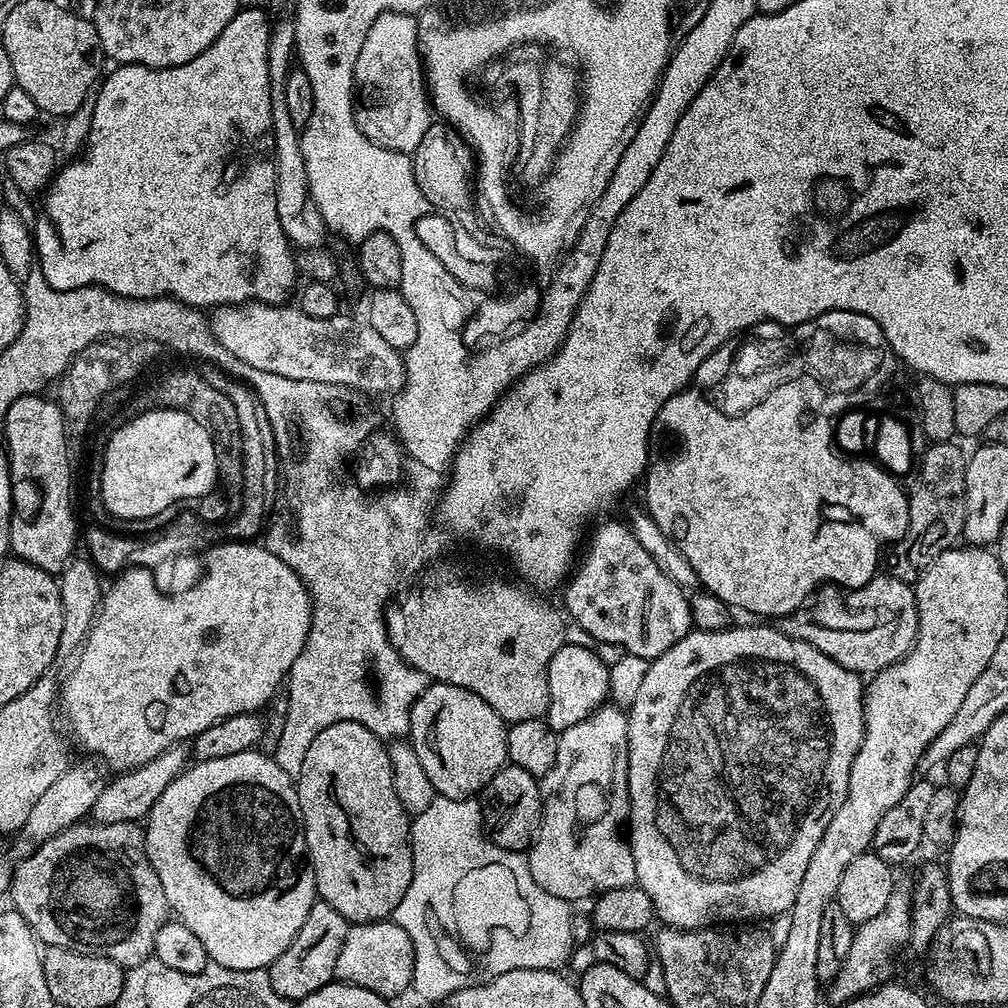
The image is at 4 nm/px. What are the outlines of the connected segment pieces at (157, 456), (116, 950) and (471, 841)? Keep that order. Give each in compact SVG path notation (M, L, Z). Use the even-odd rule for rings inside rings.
M159 407L141 411L133 420L126 421L116 433L113 431L107 439L100 494L109 517L117 516L120 520L148 520L151 516L166 511L171 504L180 504L183 500L195 502L200 497L209 495L217 484L216 447L208 433L208 427L203 420L196 419L183 408Z
M135 823L73 824L50 838L48 843L39 845L35 852L23 857L19 863L12 874L10 900L16 903L13 904L15 911L26 918L41 945L69 948L91 956L105 956L118 962L125 970L153 955L156 935L168 923L170 909L162 882L148 860L144 833ZM52 848L61 848L64 853L52 860Z
M436 796L426 810L422 810L414 816L410 827L412 829L412 857L414 858L414 874L410 882L410 890L398 902L394 919L402 930L410 934L410 942L414 946L414 974L412 975L411 991L417 992L424 1000L440 1000L452 995L453 992L469 988L475 984L484 984L487 980L492 980L498 974L506 974L510 970L538 970L563 969L563 964L567 962L568 955L572 952L572 908L573 905L562 898L554 898L554 894L546 894L538 882L534 882L534 874L530 874L527 855L511 852L502 846L498 846L488 836L484 830L482 819L482 808L475 799L471 800L451 800L445 796Z

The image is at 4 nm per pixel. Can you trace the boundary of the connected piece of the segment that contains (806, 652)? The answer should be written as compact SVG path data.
M777 627L739 628L724 632L691 631L670 650L651 661L646 678L638 689L638 698L628 713L628 822L626 835L632 845L636 884L650 894L656 911L655 919L669 928L711 928L719 920L764 922L783 916L796 901L802 874L818 850L818 842L826 834L830 820L842 806L848 789L848 775L856 756L856 745L864 722L864 689L857 673L838 666L822 650L814 650L801 640L790 638Z

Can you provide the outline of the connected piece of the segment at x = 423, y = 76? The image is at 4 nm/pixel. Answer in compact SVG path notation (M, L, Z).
M380 8L376 16L372 16L372 24L364 28L364 36L360 36L360 48L356 48L356 60L352 60L352 72L348 72L348 120L352 120L352 128L372 144L372 148L380 148L380 152L392 152L392 156L400 156L400 160L408 160L408 168L412 166L412 154L420 152L420 136L426 134L426 124L434 114L440 114L440 106L436 102L432 70L428 62L428 54L422 44L414 44L414 28L416 34L422 34L422 24L412 24L404 16L406 8Z

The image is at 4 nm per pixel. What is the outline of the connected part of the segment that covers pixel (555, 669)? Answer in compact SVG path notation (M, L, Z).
M564 644L558 654L550 658L550 702L546 719L557 734L591 716L609 699L608 670L609 665L605 664L595 647Z

